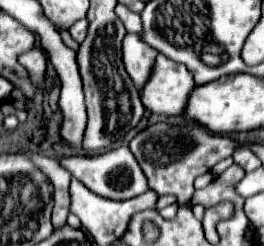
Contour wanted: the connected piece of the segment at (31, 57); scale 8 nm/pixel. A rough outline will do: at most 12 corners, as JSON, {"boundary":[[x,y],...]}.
{"boundary":[[40,47],[22,53],[18,59],[32,81],[44,87],[48,65]]}

